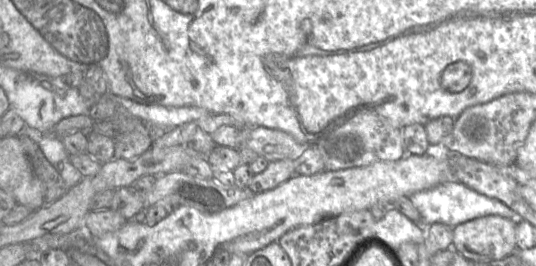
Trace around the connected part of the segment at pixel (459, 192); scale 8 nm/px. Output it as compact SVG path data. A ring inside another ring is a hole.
M457 180L447 181L433 188L418 191L409 198L420 212L424 225L442 223L455 227L487 215L499 215L507 219L519 220L517 214L507 205L478 193Z

